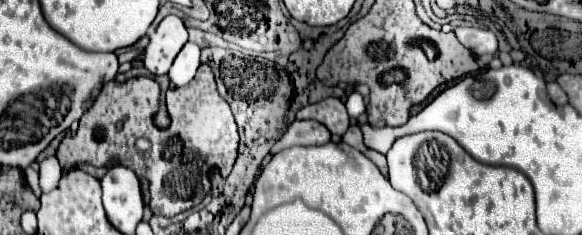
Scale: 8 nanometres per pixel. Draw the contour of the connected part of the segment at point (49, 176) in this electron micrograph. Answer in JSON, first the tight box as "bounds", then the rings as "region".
{"bounds":[40,157,62,191],"region":[[[48,157],[40,163],[40,187],[42,191],[52,191],[62,177],[62,169],[56,157]]]}

